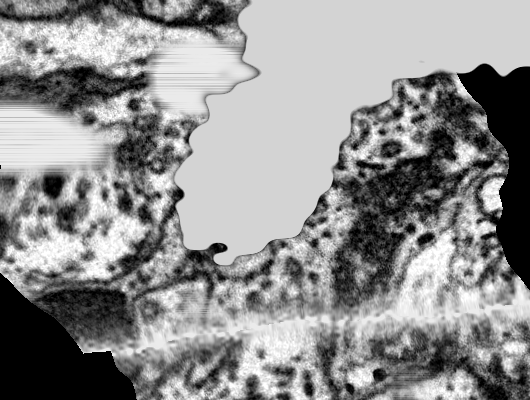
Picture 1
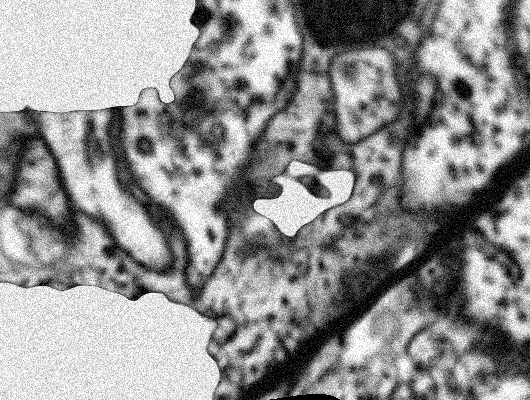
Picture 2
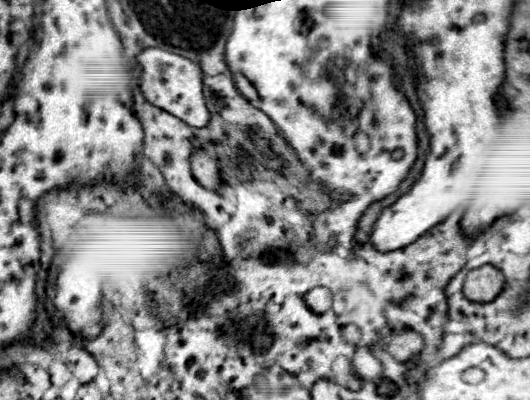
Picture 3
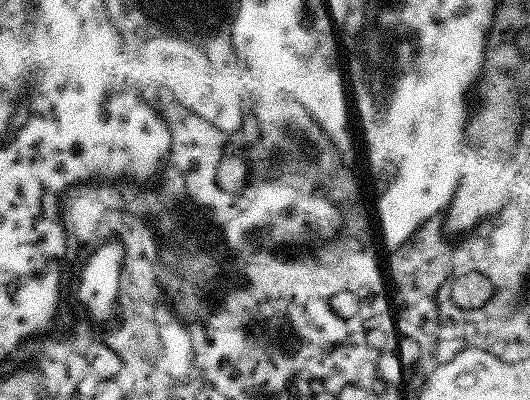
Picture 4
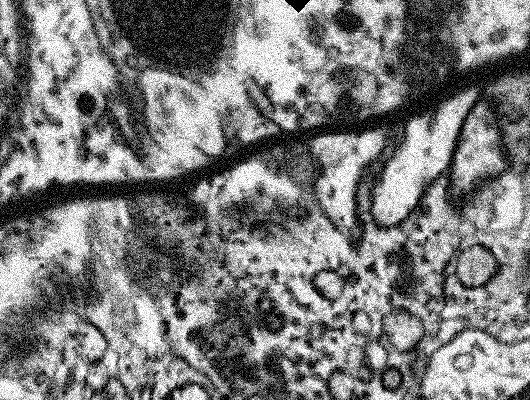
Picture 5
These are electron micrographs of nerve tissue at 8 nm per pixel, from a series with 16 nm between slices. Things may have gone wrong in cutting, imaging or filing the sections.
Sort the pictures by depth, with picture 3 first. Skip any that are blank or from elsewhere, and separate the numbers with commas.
3, 4, 5, 2, 1

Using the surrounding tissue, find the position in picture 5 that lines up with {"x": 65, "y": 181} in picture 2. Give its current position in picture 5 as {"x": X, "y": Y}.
{"x": 455, "y": 142}

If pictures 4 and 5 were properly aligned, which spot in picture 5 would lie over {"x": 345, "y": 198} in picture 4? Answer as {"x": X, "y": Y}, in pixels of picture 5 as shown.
{"x": 308, "y": 177}

